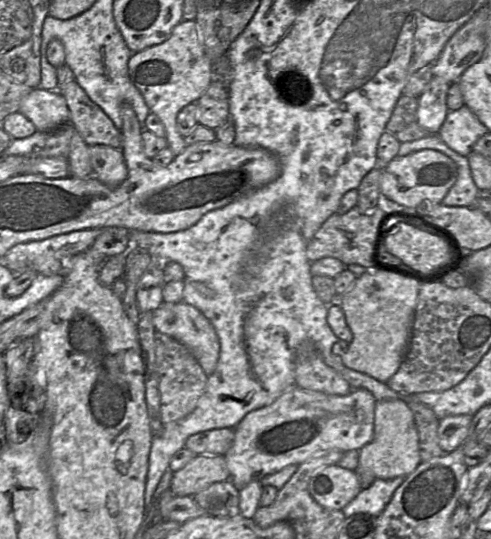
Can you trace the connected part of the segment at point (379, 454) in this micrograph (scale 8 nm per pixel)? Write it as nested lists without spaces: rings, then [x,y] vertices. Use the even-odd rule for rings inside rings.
[[[400,399],[376,401],[374,436],[359,450],[359,470],[369,471],[378,479],[406,478],[421,462],[418,431],[408,404]]]

